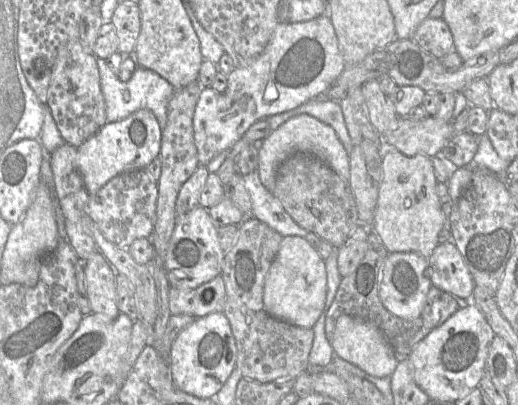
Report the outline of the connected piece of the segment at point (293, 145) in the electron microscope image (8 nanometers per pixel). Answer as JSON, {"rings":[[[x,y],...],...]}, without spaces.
{"rings":[[[299,114],[284,122],[260,143],[257,171],[261,183],[268,191],[272,192],[275,187],[280,166],[290,156],[300,152],[316,156],[343,180],[349,180],[349,155],[333,128],[308,114]]]}

